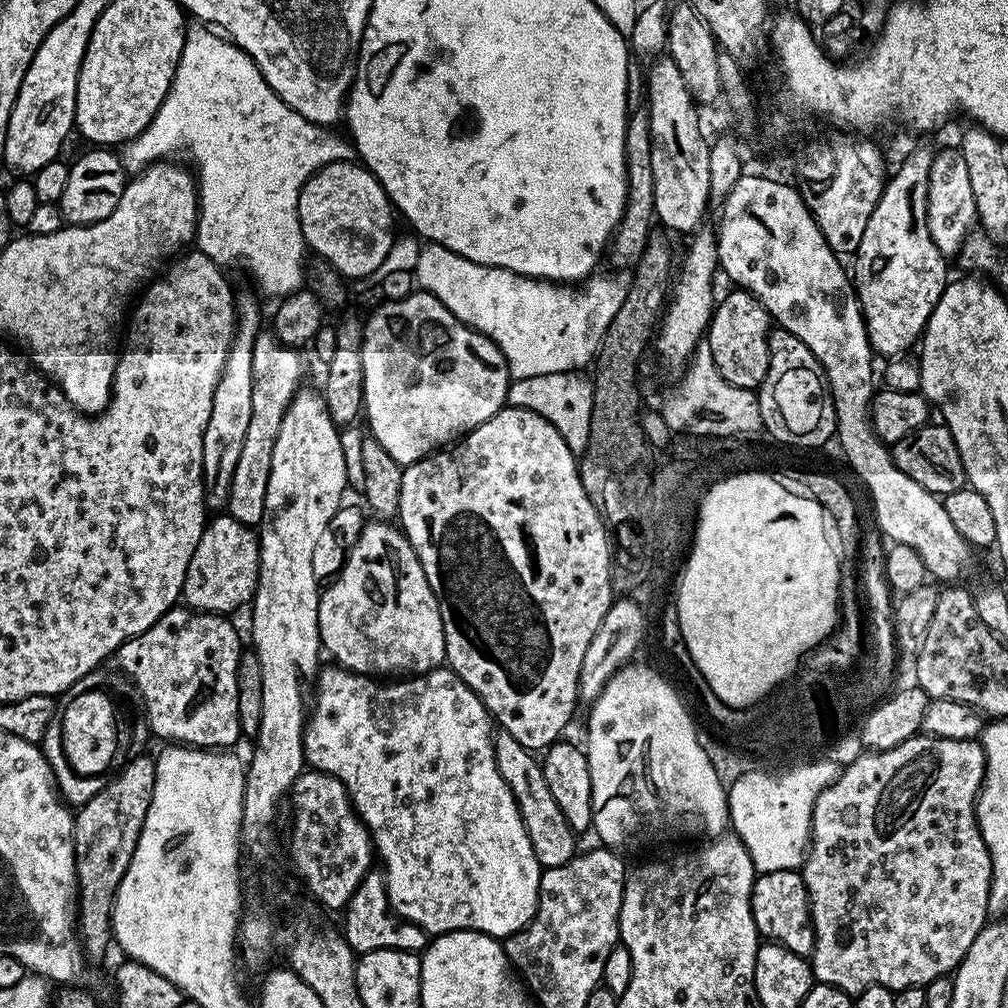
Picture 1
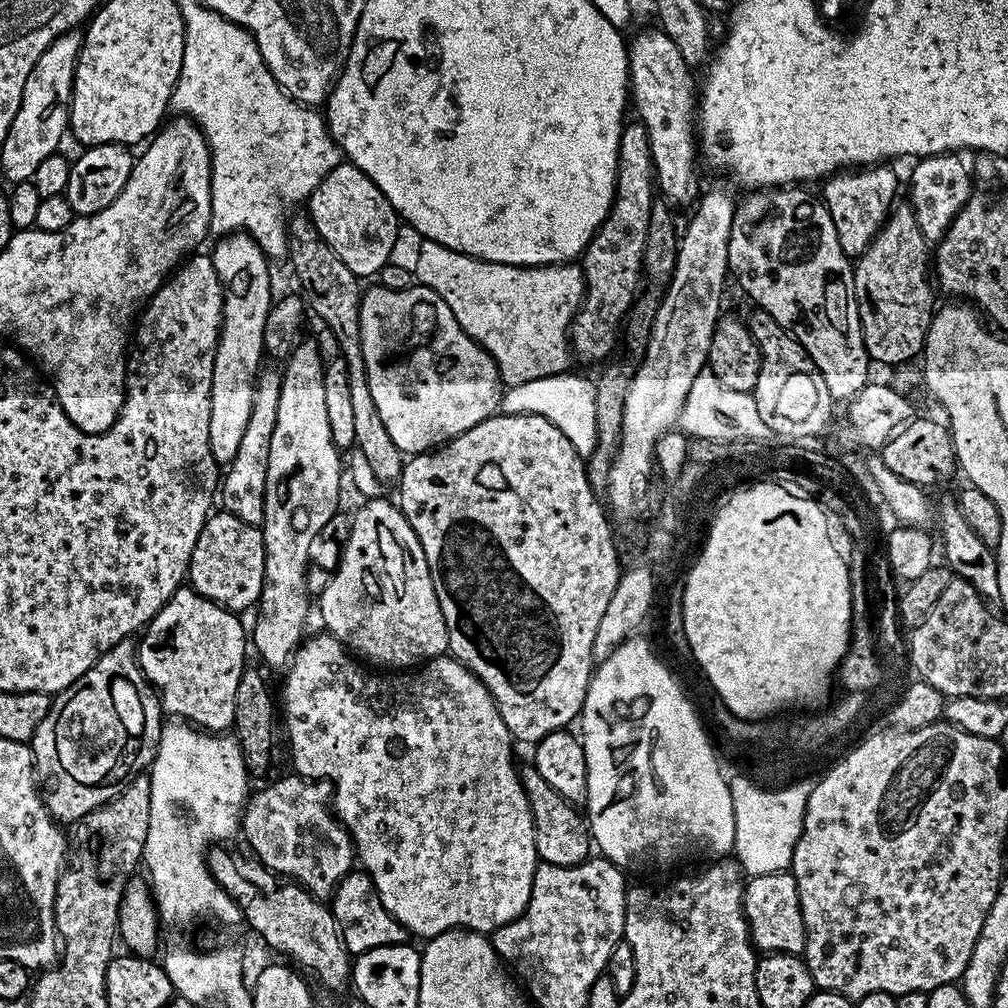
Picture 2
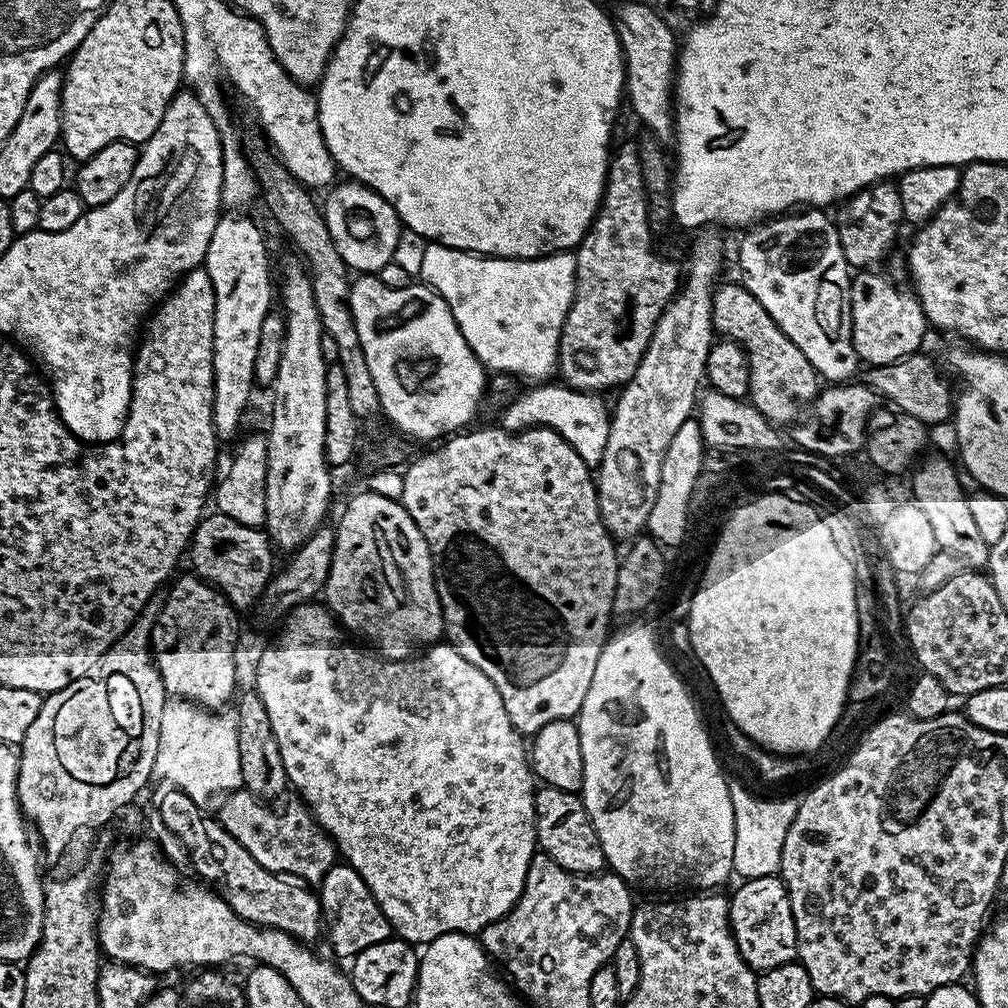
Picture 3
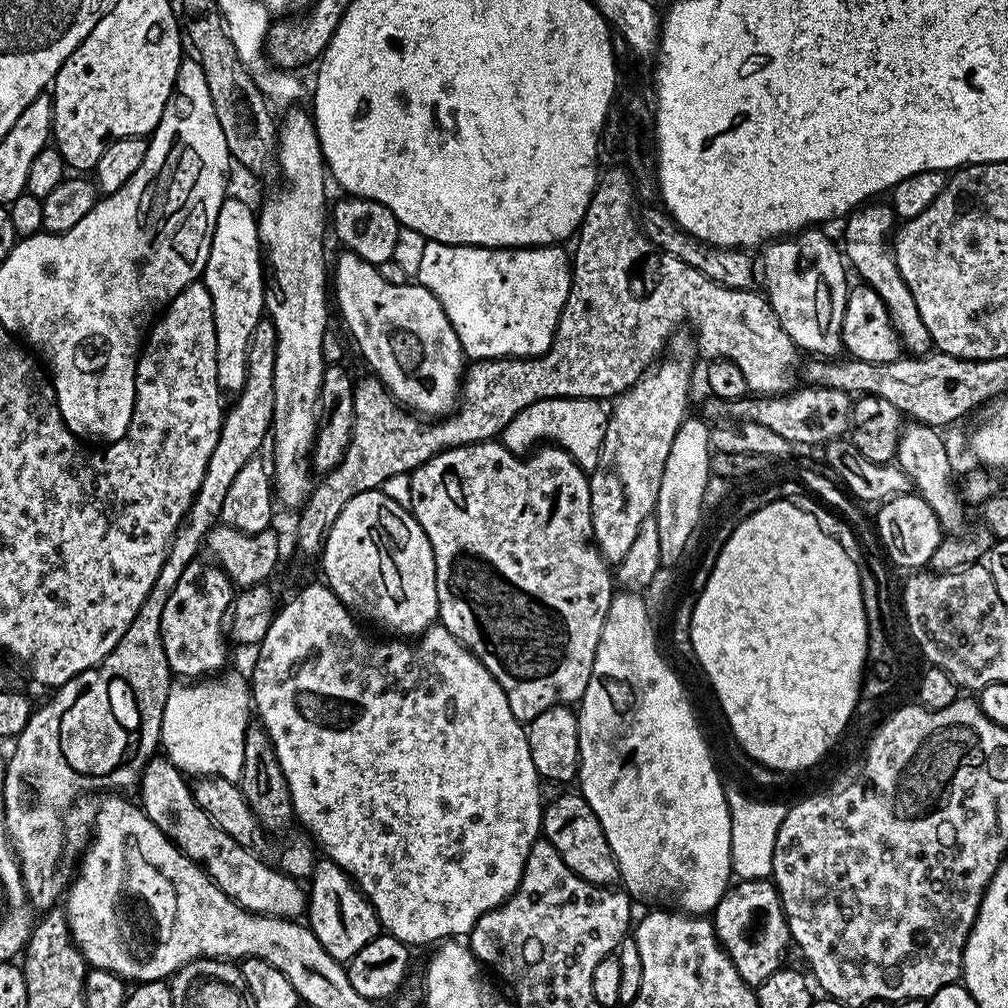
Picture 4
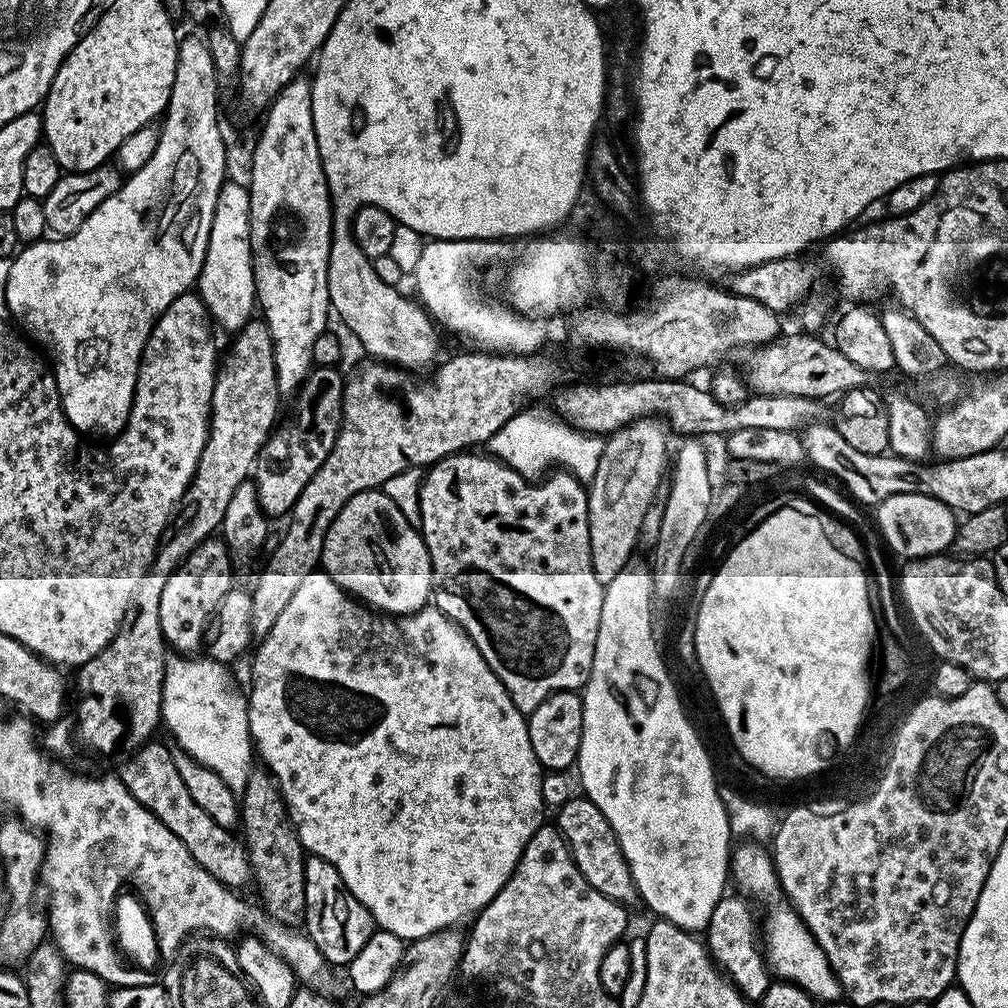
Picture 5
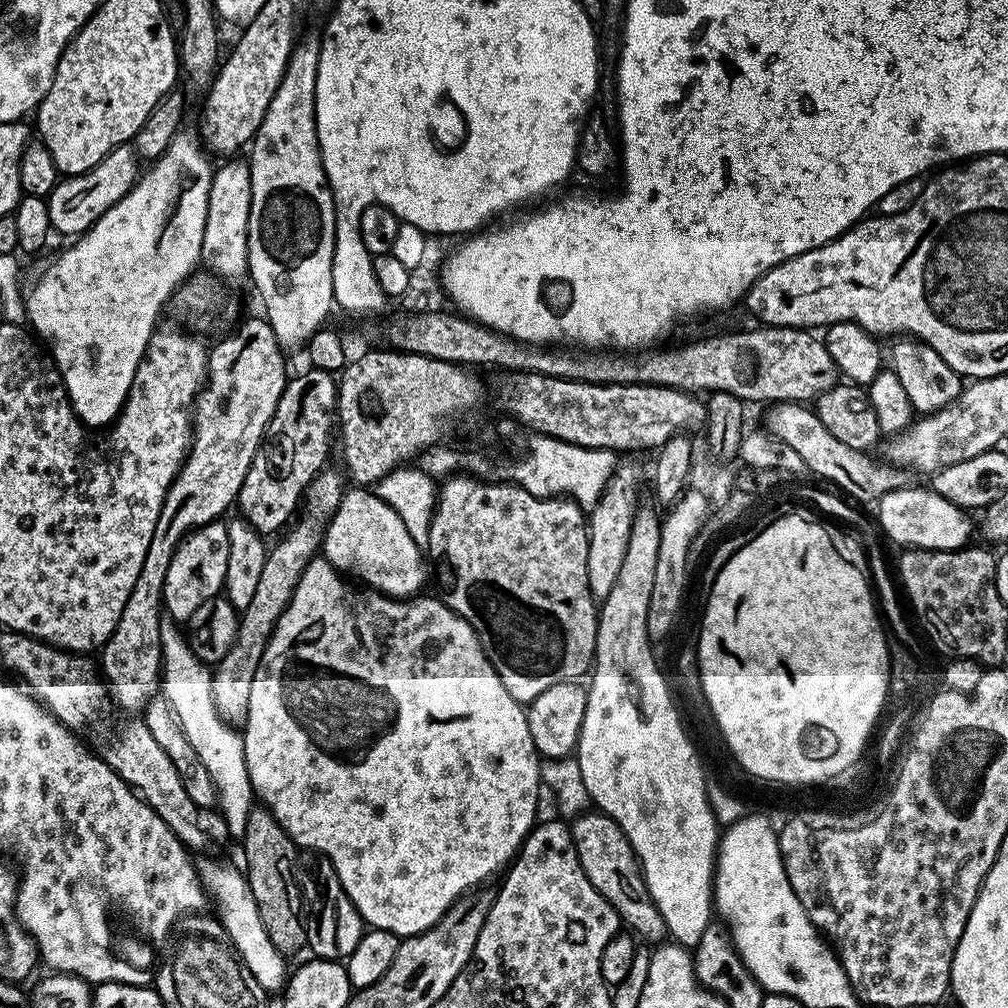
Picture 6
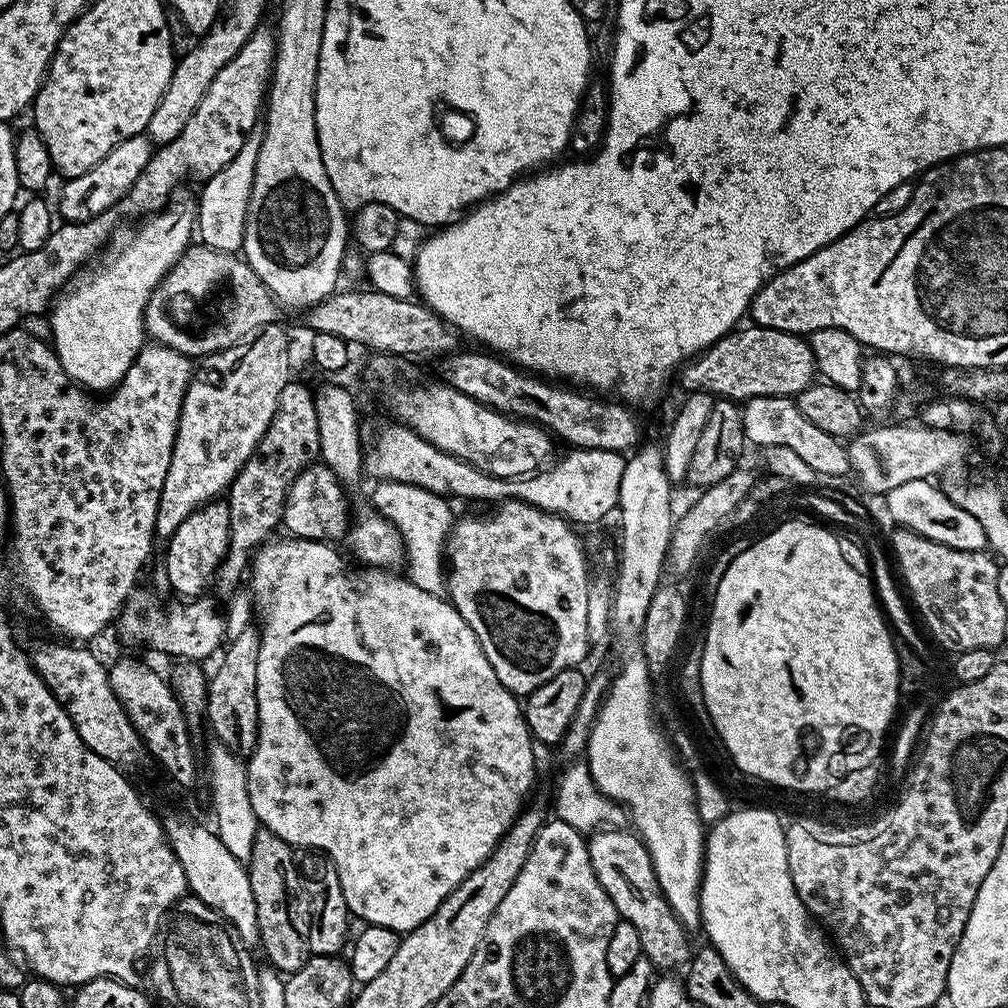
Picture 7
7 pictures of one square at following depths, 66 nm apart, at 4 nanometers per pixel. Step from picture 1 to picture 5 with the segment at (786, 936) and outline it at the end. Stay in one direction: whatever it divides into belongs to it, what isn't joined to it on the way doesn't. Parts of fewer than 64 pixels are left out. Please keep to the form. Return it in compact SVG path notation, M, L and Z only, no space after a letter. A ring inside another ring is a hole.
M724 895L718 902L718 906L714 906L714 914L710 914L710 922L706 929L706 947L708 955L712 957L712 963L728 977L737 991L748 1001L759 1002L766 994L770 983L770 969L762 951L762 928L758 923L758 916L752 913L753 905L743 895L735 895Z

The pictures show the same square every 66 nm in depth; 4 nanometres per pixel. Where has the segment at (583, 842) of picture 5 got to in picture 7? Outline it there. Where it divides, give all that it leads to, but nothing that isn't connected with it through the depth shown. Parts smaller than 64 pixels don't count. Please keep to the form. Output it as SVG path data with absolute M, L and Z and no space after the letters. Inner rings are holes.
M605 827L593 831L587 842L590 866L594 866L602 890L606 890L610 902L614 902L617 917L638 929L644 956L652 963L653 969L676 970L672 968L687 965L690 959L689 933L681 926L674 910L670 910L670 902L666 902L658 886L654 862L640 837L632 830Z

